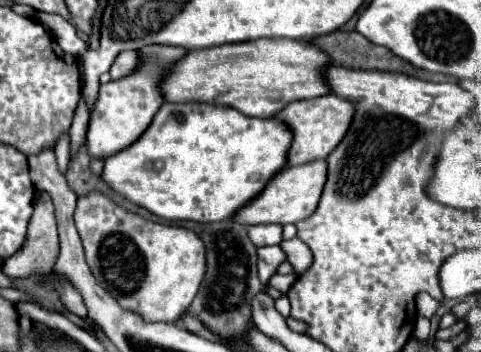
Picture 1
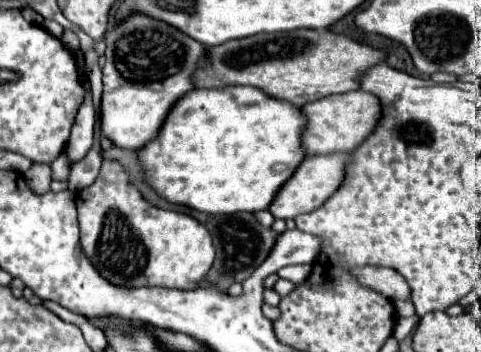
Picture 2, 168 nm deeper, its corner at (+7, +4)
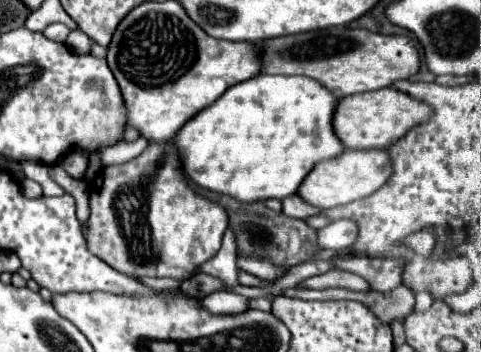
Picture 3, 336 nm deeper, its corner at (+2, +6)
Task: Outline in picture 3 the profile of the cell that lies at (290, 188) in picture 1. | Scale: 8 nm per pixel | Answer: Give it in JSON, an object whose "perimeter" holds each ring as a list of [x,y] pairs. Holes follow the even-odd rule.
{"perimeter":[[[346,149],[338,157],[324,159],[320,163],[316,163],[314,169],[302,181],[296,195],[302,197],[302,201],[306,201],[308,205],[314,205],[318,209],[330,209],[336,205],[350,203],[354,199],[368,197],[370,193],[380,189],[388,177],[390,177],[390,159],[382,149],[380,151]]]}

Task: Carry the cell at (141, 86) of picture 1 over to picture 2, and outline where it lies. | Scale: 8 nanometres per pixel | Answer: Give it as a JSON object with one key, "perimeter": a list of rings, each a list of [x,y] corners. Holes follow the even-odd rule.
{"perimeter":[[[137,11],[127,15],[119,25],[109,27],[105,43],[101,131],[117,147],[137,151],[157,137],[159,127],[163,127],[177,99],[195,89],[193,67],[197,67],[197,59],[205,55],[205,45],[169,27],[169,23]]]}

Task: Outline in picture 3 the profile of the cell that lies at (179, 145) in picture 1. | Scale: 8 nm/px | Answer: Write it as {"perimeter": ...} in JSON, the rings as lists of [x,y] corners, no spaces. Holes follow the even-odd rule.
{"perimeter":[[[256,75],[252,79],[236,83],[234,87],[228,87],[218,101],[204,107],[202,111],[198,111],[198,115],[194,115],[190,121],[186,121],[184,127],[176,133],[176,137],[172,141],[178,147],[178,157],[182,161],[182,169],[186,173],[186,177],[192,179],[198,187],[202,187],[206,191],[220,193],[220,195],[228,195],[228,197],[232,197],[240,203],[258,203],[258,201],[266,201],[266,199],[284,199],[284,197],[290,197],[298,191],[302,179],[308,175],[308,171],[318,161],[330,159],[330,157],[340,155],[344,151],[344,145],[338,141],[338,137],[332,131],[332,113],[334,113],[336,101],[338,99],[332,97],[332,93],[326,93],[326,89],[322,89],[322,85],[316,85],[316,81],[308,81],[306,77],[258,77]]]}

